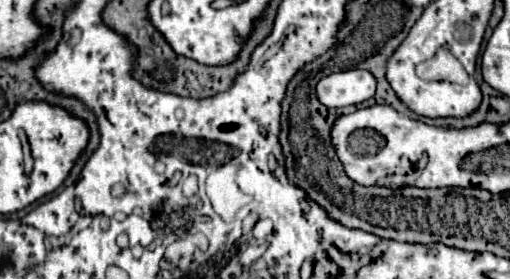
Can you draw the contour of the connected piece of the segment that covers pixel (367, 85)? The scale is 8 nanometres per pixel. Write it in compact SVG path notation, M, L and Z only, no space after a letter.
M348 69L326 75L316 85L316 97L326 107L360 105L376 91L376 77L366 69Z

